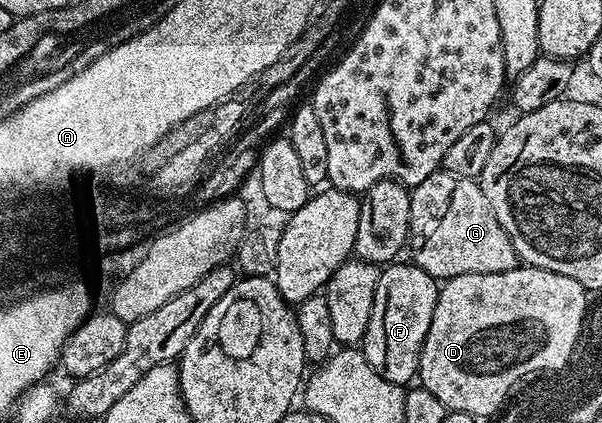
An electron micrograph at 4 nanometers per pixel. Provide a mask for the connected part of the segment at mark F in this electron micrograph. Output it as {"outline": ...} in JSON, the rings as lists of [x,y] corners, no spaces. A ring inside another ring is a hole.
{"outline":[[[393,262],[383,269],[378,278],[378,290],[374,290],[374,310],[370,310],[370,326],[366,330],[362,341],[364,357],[378,370],[386,382],[394,382],[401,386],[408,386],[417,379],[420,370],[420,355],[422,346],[426,342],[426,334],[430,330],[430,318],[434,318],[438,281],[426,270],[422,270],[411,262]]]}

